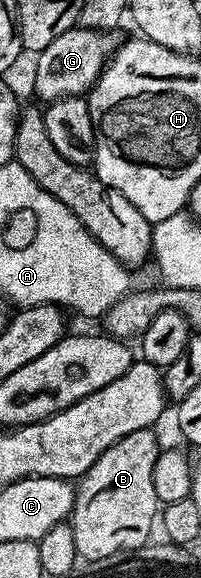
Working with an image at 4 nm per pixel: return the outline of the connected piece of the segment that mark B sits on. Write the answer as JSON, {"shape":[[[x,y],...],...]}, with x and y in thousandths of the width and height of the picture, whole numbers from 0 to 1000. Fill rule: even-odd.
{"shape":[[[726,740],[622,751],[622,758],[562,765],[562,772],[542,772],[542,779],[522,779],[388,832],[343,905],[363,917],[373,960],[398,971],[532,972],[597,958],[672,958],[746,931],[751,912],[766,907],[776,912],[801,886],[781,848],[761,848],[761,806],[801,770],[761,749],[751,740]]]}

